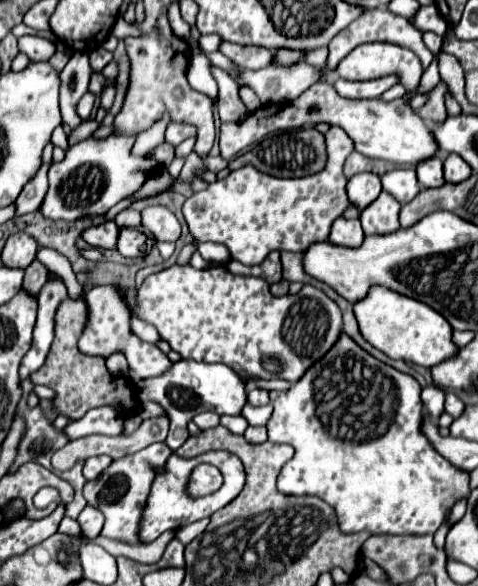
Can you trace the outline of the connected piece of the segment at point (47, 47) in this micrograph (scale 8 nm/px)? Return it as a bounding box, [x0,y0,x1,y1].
[19,37,55,61]

